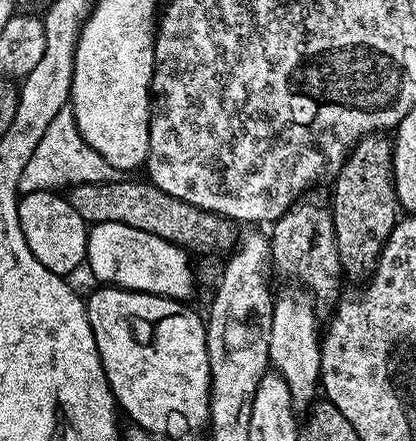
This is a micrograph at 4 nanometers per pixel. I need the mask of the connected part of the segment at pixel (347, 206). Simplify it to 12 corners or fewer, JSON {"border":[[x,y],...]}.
{"border":[[367,134],[332,186],[340,269],[367,279],[398,221],[393,139]]}

